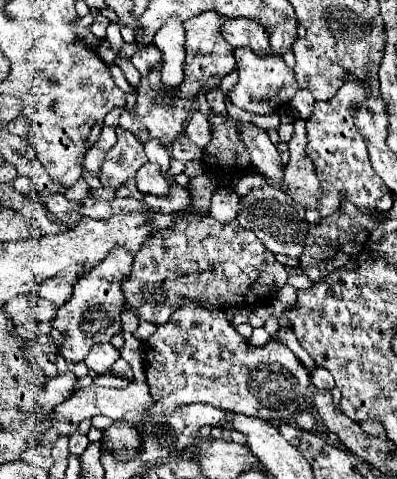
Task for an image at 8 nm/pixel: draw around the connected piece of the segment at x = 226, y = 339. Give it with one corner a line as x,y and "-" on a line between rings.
185,301
169,317
167,323
157,325
155,333
147,339
145,345
145,375
149,383
149,393
155,401
151,415
173,413
179,405
189,403
209,403
225,411
243,413
249,417
259,417
263,421
289,421
297,413
297,405
303,403
311,387
311,371
305,369
291,349
277,341
269,341
265,347
251,347
245,339
231,327
225,319
225,313
207,303

